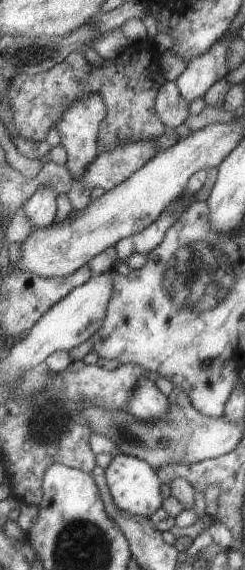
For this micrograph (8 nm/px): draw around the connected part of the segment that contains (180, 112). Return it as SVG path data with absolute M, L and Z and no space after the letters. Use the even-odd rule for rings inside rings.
M164 81L154 97L154 113L156 119L164 125L165 128L174 129L184 123L188 113L188 101L180 95L175 81Z

